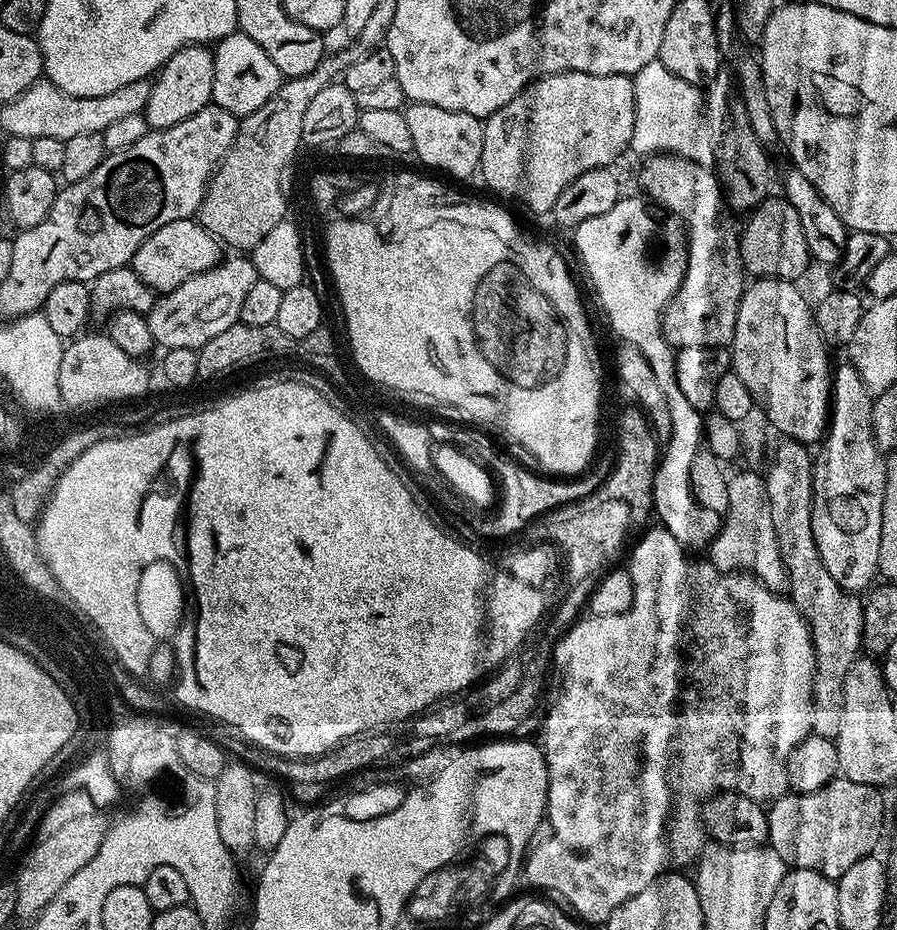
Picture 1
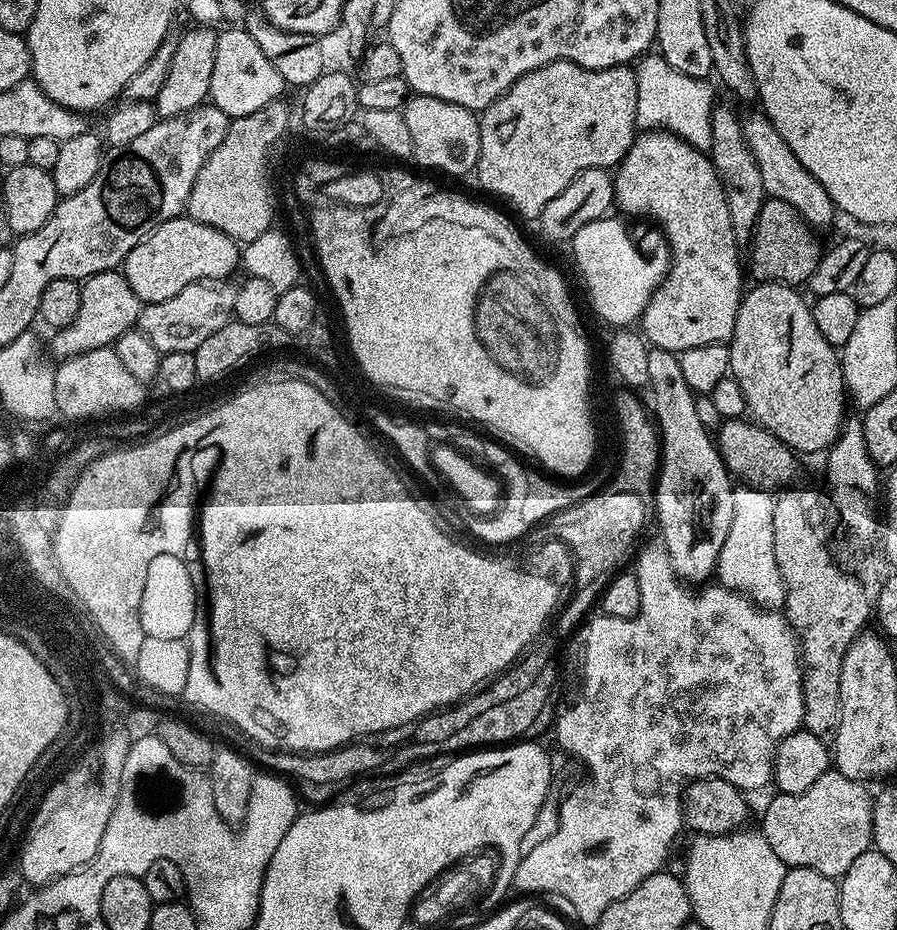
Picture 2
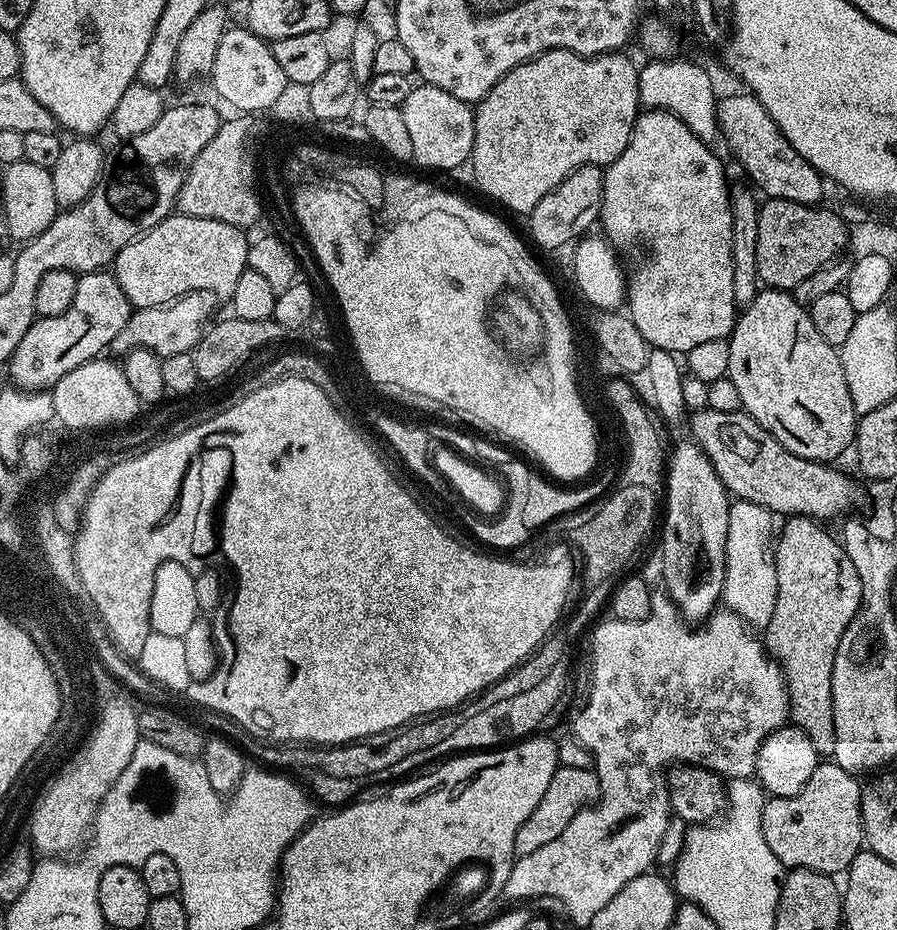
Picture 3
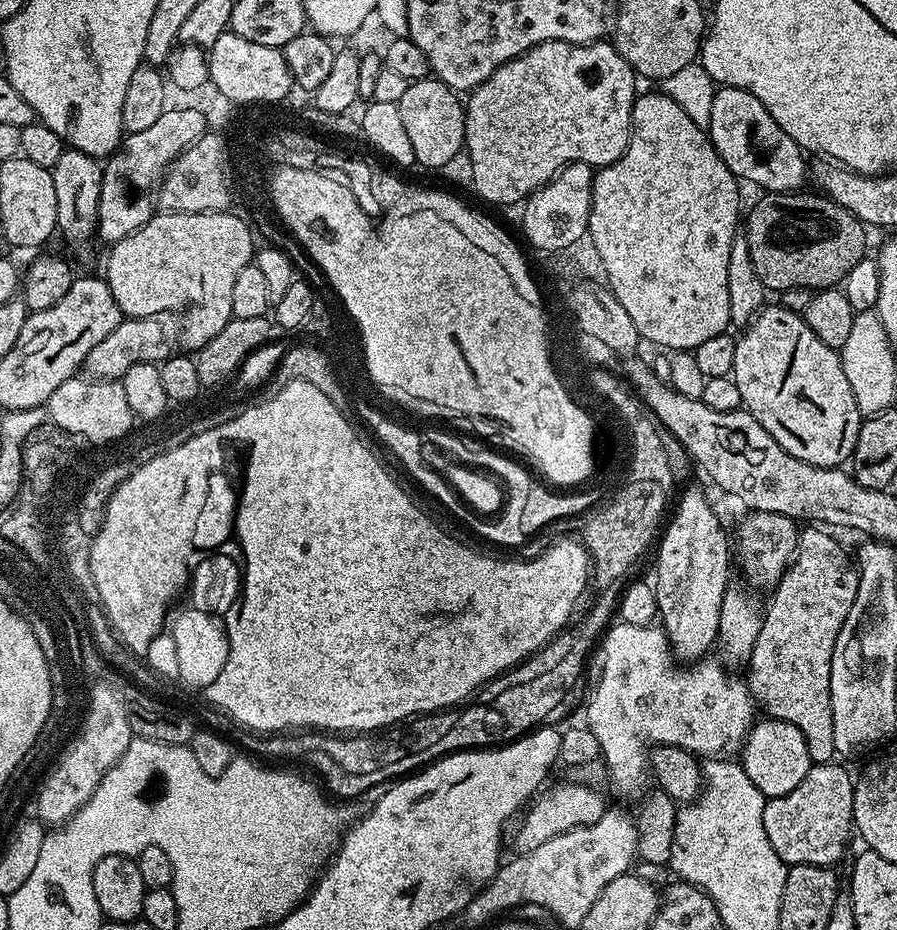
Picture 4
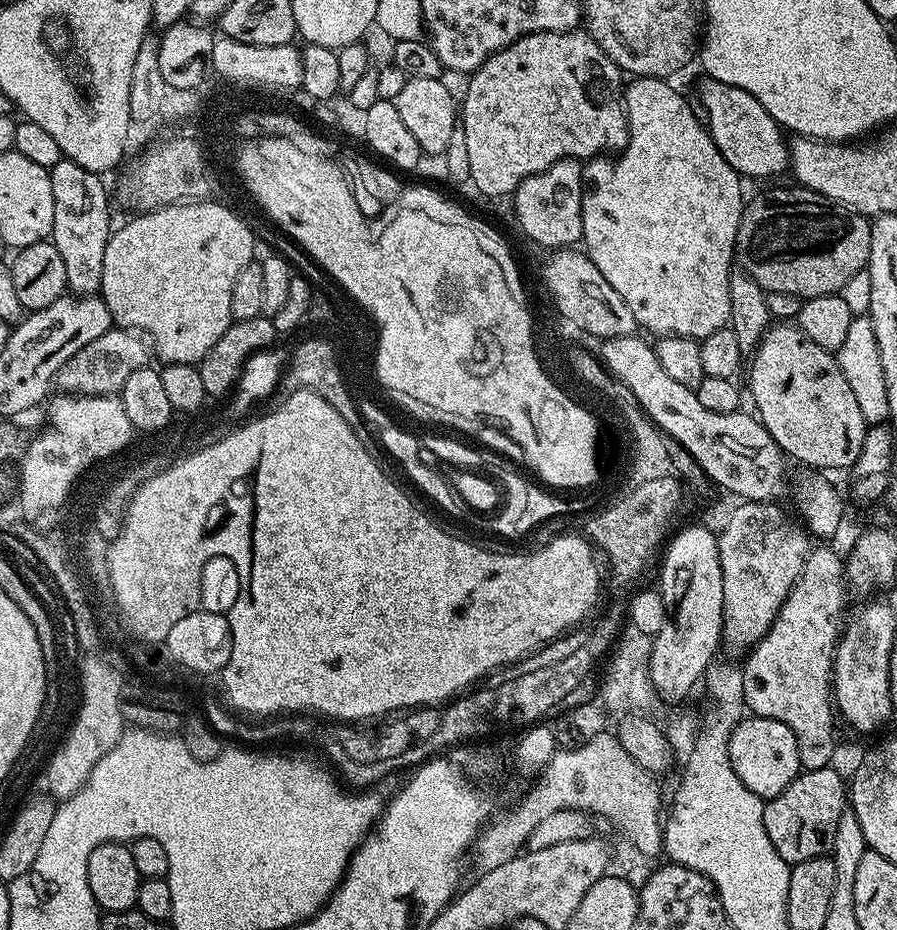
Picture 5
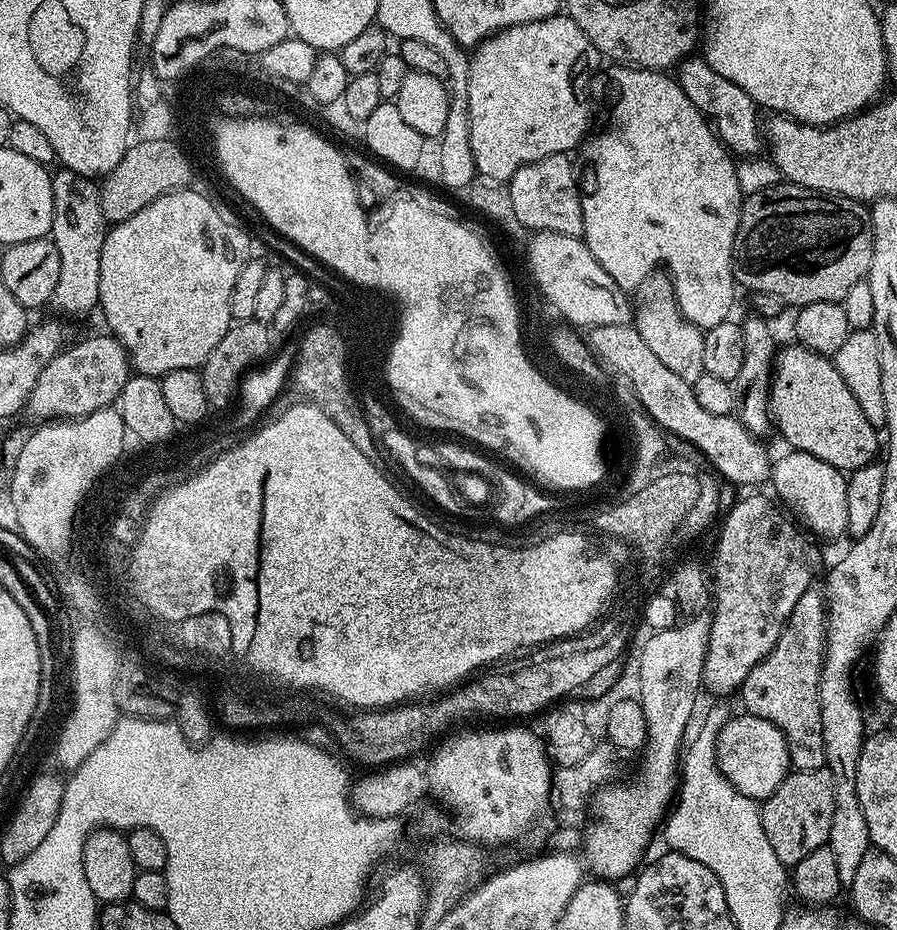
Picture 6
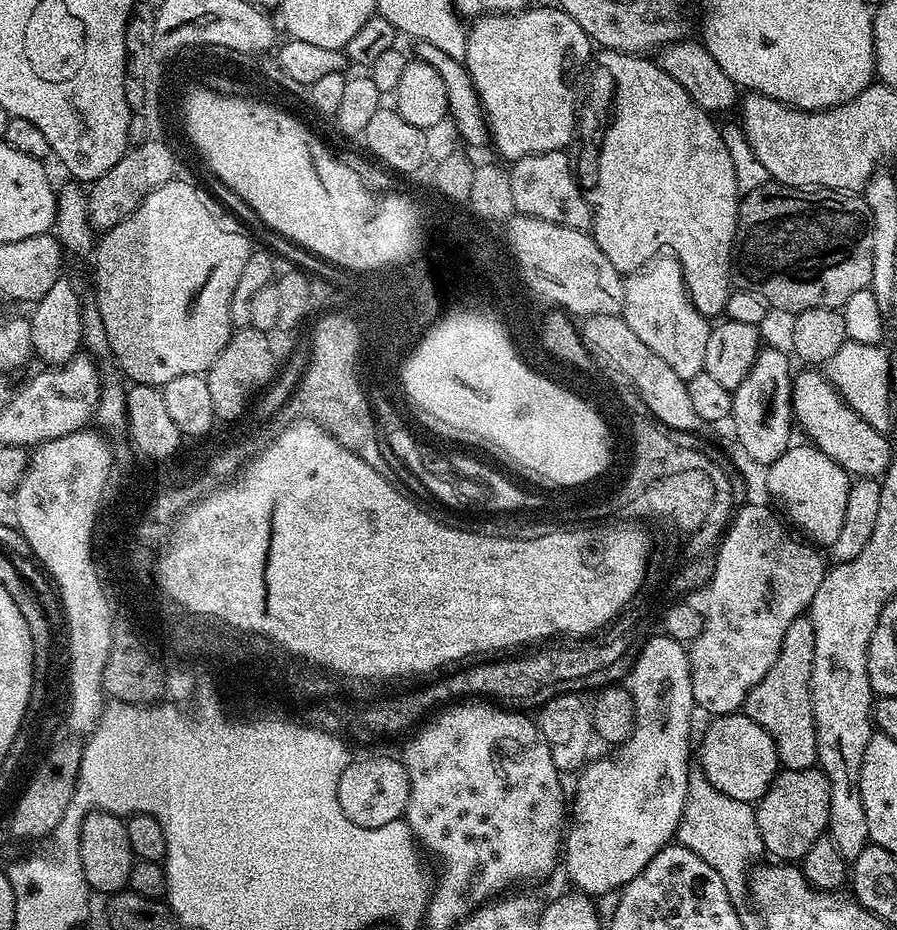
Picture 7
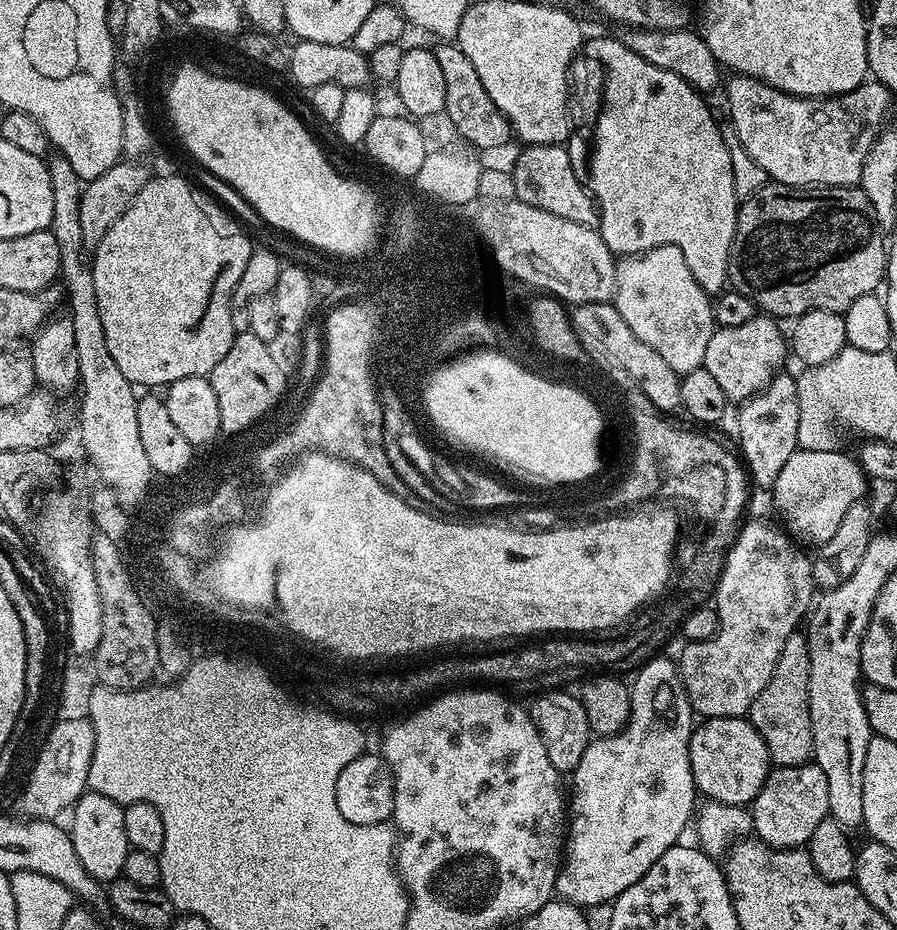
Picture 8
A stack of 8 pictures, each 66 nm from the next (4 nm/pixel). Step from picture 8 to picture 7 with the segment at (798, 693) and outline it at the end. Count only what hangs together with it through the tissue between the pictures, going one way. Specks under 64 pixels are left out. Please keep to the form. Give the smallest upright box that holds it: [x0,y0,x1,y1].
[742,615,818,770]

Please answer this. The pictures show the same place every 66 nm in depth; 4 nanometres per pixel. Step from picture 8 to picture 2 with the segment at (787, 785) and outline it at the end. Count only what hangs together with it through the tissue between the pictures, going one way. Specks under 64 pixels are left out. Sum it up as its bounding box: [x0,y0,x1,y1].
[762,770,873,878]

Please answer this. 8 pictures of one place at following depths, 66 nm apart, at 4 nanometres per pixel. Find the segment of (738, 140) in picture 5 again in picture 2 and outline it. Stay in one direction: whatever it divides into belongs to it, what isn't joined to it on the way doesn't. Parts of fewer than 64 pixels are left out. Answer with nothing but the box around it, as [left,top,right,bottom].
[743,111,838,230]

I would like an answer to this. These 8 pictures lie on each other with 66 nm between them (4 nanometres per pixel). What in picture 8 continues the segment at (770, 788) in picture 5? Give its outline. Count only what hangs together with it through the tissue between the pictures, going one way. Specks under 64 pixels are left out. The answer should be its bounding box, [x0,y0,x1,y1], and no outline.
[690,718,770,806]

